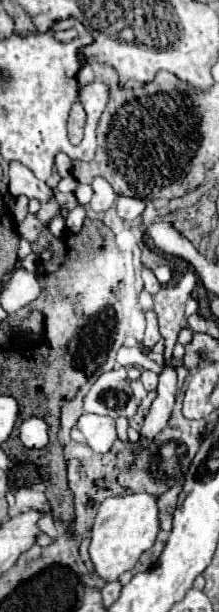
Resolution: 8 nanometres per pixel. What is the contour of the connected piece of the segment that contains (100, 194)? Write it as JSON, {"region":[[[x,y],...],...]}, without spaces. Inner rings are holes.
{"region":[[[97,177],[93,181],[93,199],[89,203],[91,209],[93,211],[107,211],[115,203],[115,199],[117,199],[117,195],[115,195],[113,187],[105,179]]]}

